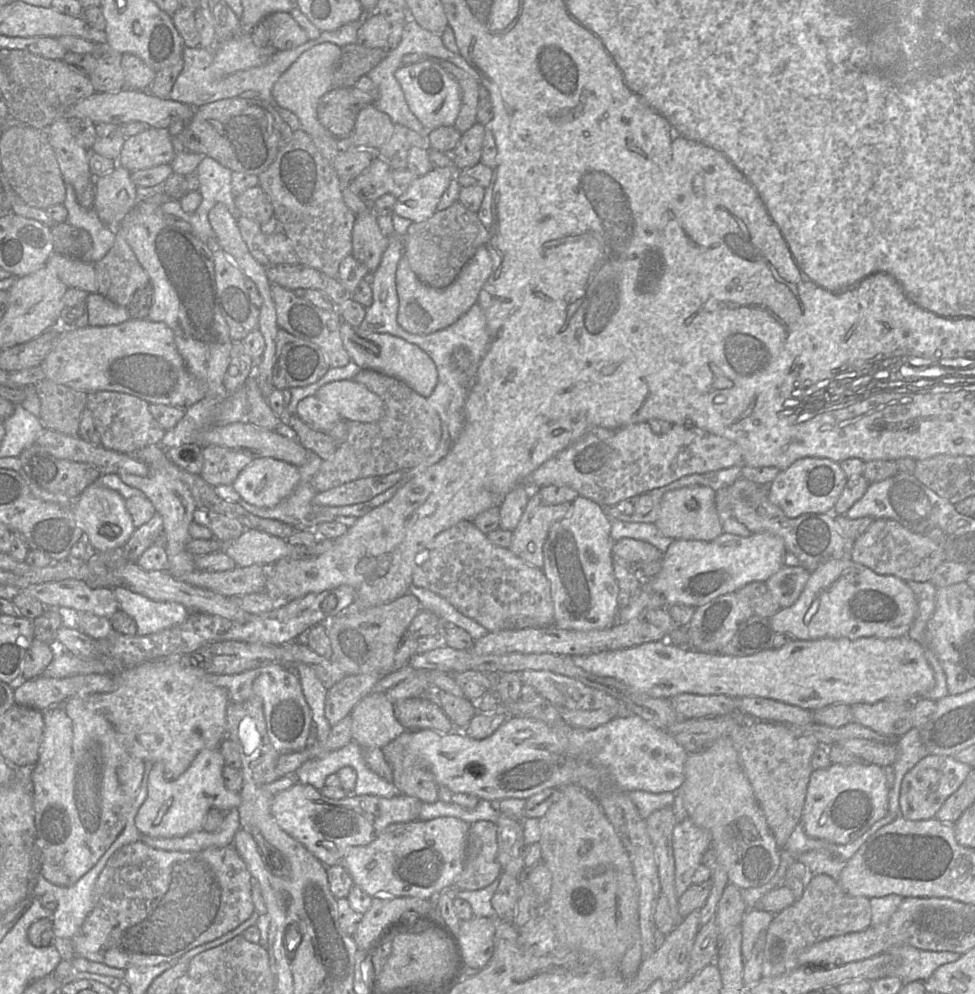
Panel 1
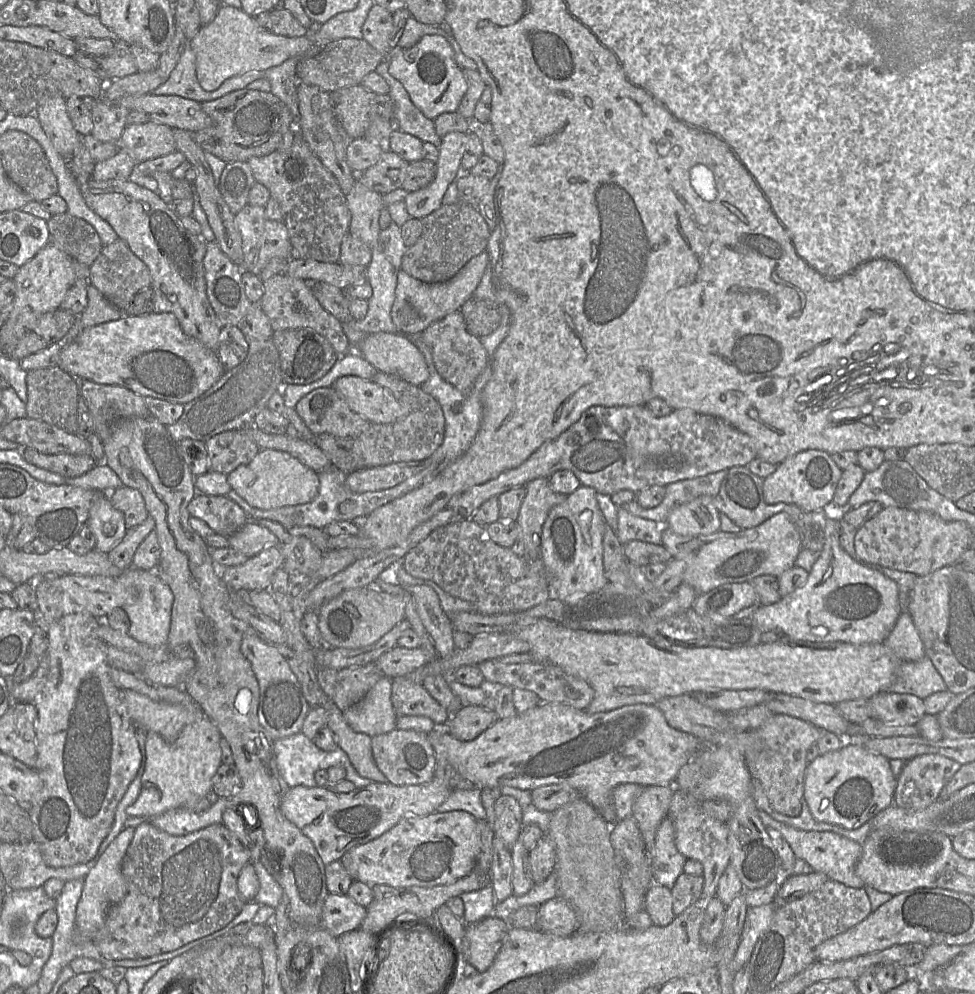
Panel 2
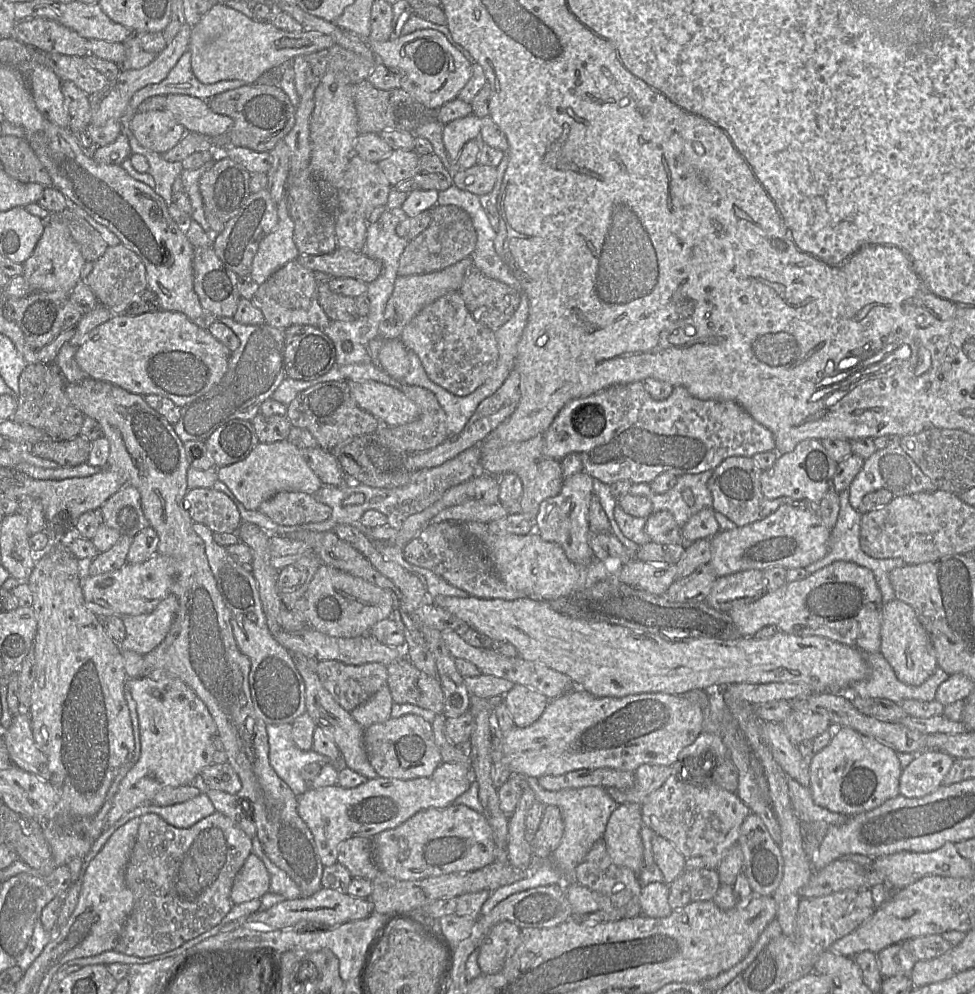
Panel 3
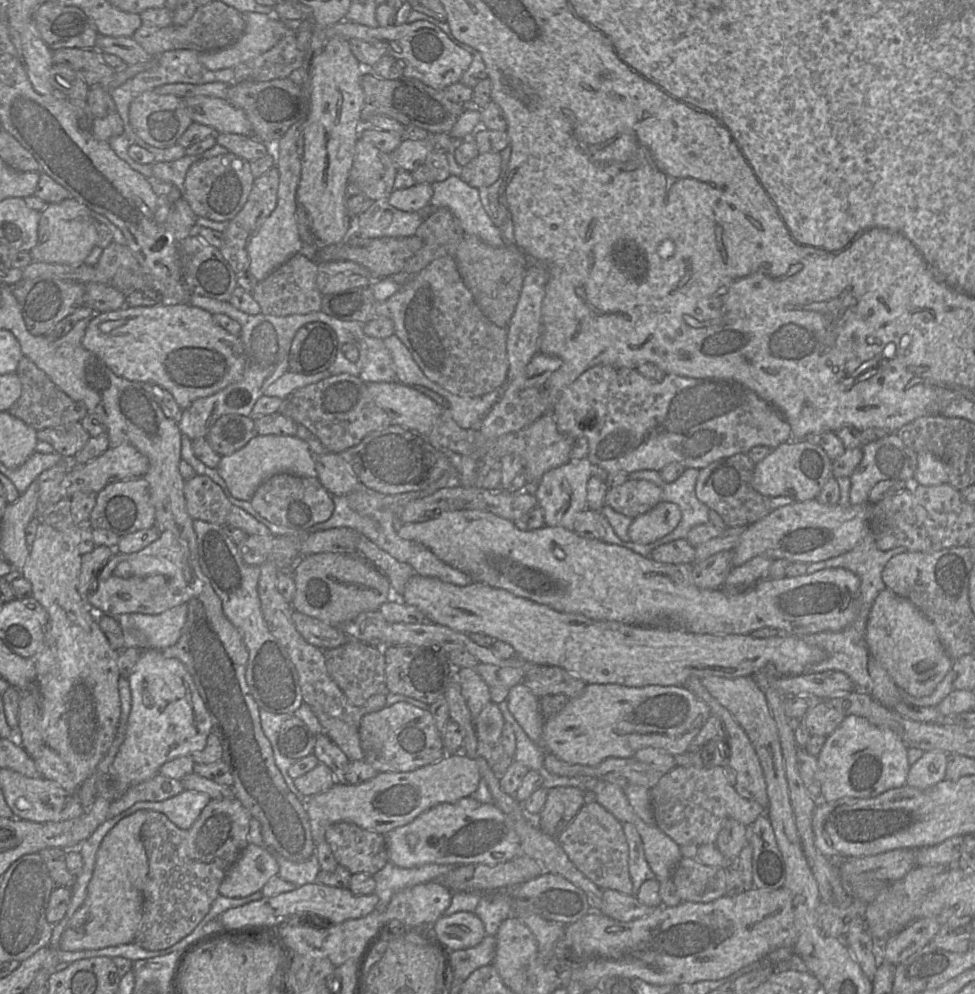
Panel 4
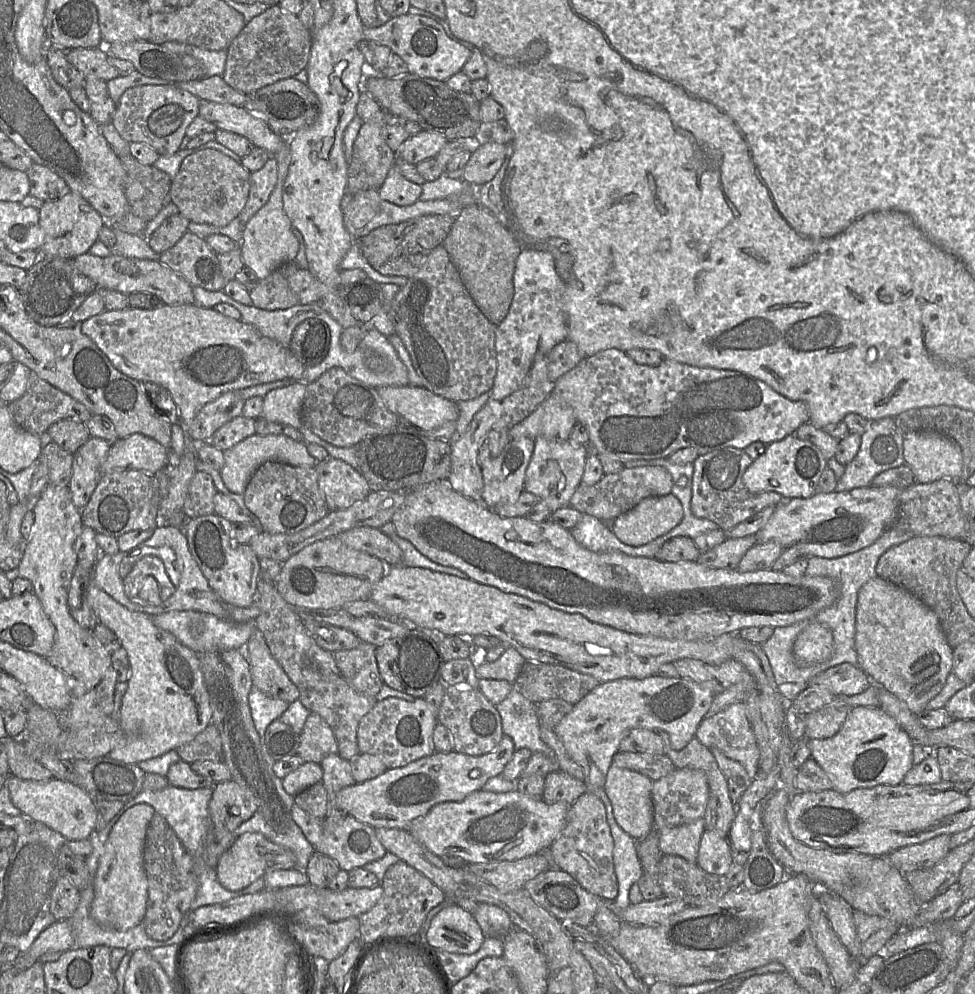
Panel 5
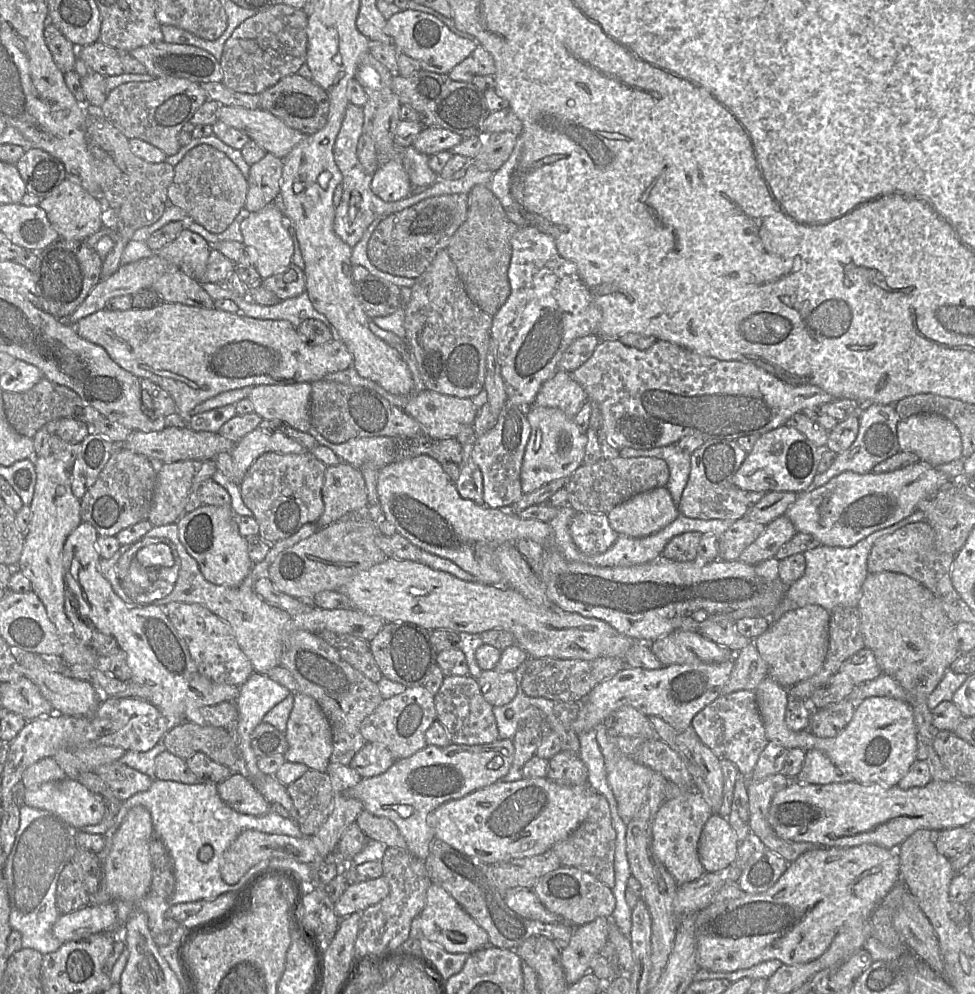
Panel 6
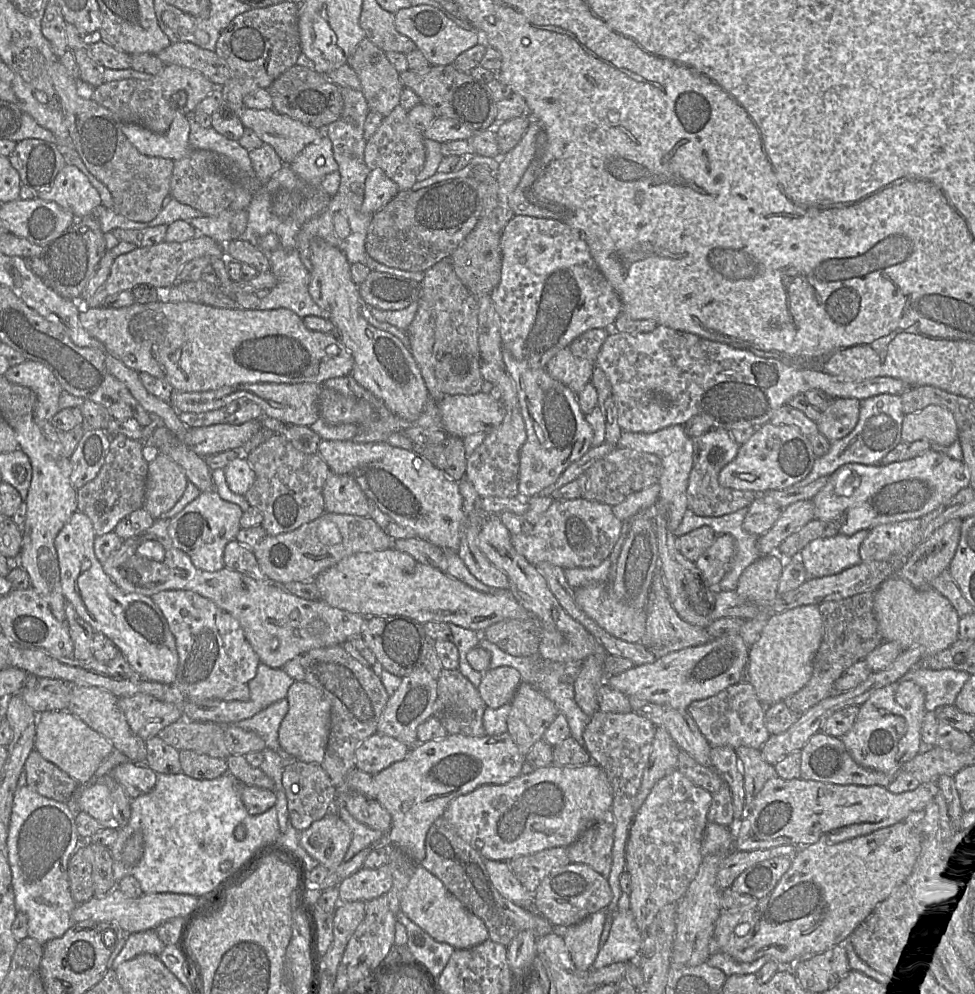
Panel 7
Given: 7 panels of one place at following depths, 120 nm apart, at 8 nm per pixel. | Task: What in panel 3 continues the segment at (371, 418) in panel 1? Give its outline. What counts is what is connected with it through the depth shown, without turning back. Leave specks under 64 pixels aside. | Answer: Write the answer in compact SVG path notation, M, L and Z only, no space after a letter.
M377 381L347 382L358 406L375 416L383 426L401 426L420 416L418 406L393 386Z

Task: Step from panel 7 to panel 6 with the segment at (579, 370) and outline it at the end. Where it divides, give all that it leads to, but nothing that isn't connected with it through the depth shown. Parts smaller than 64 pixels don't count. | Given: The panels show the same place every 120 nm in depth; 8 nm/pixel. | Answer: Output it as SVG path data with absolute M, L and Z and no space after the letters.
M558 369L542 384L533 404L558 408L574 419L586 402L587 395L580 384L572 378L571 372Z

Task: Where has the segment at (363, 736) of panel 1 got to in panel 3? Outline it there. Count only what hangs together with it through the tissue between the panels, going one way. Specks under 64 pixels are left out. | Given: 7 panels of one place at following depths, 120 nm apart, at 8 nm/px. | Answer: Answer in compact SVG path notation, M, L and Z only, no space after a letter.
M384 685L366 702L353 709L350 714L363 727L382 723L391 718L392 700L388 685Z

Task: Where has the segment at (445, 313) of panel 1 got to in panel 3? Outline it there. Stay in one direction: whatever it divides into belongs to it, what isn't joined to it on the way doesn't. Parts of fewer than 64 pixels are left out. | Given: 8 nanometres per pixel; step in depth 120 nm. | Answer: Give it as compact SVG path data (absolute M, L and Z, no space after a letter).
M470 256L446 267L443 270L421 274L398 276L395 280L394 290L379 324L379 337L384 339L399 339L405 326L427 305L452 291L459 291L464 278L473 266Z

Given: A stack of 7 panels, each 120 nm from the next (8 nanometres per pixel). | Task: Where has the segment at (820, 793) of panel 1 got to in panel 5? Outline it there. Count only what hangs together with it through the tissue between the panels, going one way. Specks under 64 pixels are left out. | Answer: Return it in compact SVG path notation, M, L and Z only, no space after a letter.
M854 706L833 737L805 739L811 750L811 757L827 773L832 788L841 793L880 784L902 784L904 776L914 766L913 740L897 721L880 707Z

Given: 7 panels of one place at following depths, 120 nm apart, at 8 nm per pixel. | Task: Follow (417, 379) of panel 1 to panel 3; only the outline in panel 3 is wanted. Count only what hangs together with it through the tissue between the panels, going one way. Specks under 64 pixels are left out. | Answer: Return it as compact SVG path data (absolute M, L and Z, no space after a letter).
M391 339L385 342L378 354L378 366L398 381L402 381L409 373L408 349L400 339Z

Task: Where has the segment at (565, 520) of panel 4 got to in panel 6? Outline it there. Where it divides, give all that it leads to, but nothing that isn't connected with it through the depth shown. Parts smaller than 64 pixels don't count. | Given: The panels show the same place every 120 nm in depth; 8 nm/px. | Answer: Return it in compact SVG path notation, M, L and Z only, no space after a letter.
M532 404L525 410L531 434L523 456L520 479L523 494L528 494L552 481L570 478L583 463L588 437L580 431L574 419L558 408Z

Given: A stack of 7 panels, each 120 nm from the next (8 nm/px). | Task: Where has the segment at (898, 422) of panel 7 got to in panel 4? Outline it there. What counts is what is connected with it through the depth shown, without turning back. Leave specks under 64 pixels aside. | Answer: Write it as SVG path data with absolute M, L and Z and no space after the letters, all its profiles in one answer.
M891 432L877 441L865 443L863 457L850 478L849 501L851 505L868 503L872 487L883 480L901 480L912 484L917 466L917 453L906 446L896 433Z

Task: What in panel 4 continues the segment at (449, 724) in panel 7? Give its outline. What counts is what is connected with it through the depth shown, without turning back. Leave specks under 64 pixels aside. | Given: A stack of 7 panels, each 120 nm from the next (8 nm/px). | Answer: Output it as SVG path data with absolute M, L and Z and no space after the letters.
M489 702L473 719L477 737L477 755L486 760L494 775L500 779L514 761L501 744L502 729L505 724L497 704Z

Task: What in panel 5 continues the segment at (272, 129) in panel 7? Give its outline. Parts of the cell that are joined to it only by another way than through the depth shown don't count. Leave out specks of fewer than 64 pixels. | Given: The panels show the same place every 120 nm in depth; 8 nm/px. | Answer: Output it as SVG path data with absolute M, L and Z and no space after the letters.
M201 101L198 115L215 124L217 129L247 138L270 155L275 155L287 143L287 139L275 134L261 116L243 106Z

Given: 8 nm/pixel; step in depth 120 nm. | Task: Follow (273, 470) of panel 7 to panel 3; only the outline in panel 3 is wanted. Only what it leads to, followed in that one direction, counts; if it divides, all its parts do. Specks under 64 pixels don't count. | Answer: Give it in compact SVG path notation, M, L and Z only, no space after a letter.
M296 491L280 492L261 503L258 510L280 525L301 525L323 522L332 514L331 507L320 502L316 495Z

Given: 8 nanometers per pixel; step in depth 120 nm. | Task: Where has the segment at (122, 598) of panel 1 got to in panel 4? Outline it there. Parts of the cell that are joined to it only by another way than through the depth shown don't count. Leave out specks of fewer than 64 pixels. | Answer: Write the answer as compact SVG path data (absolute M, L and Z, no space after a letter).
M182 604L158 615L130 613L116 617L124 634L121 651L132 647L163 650L175 645L182 634L187 613L187 605Z

